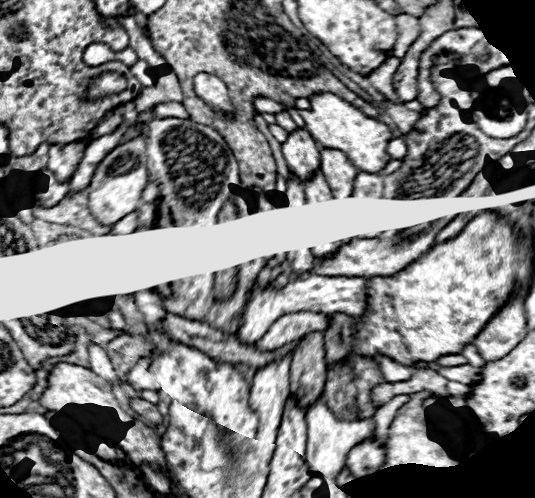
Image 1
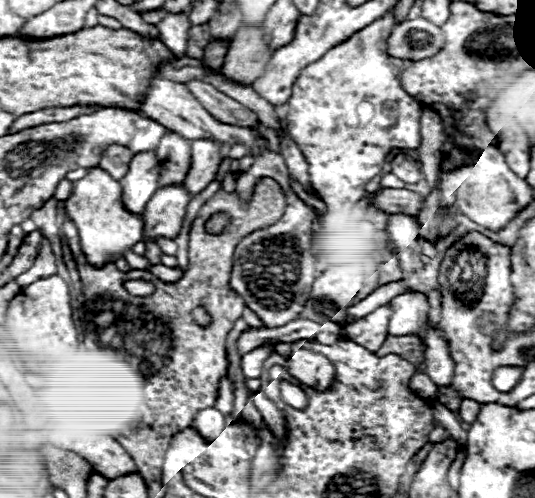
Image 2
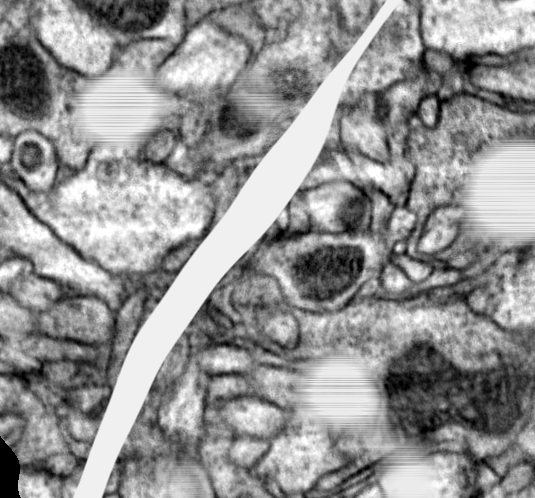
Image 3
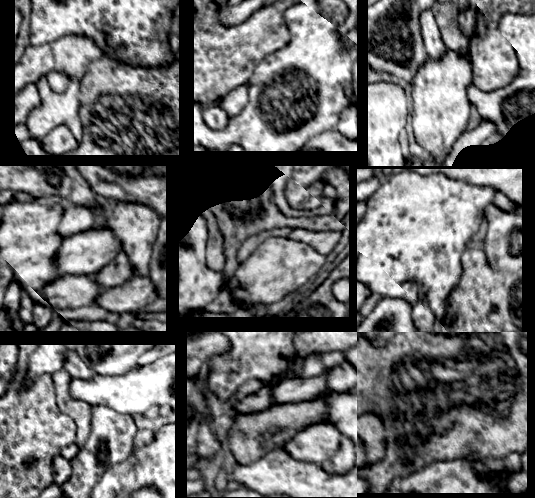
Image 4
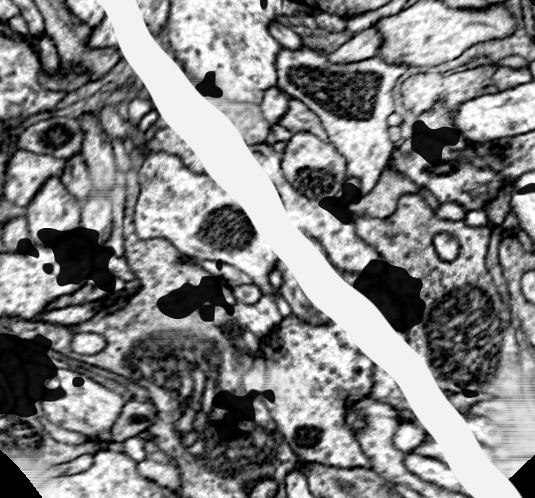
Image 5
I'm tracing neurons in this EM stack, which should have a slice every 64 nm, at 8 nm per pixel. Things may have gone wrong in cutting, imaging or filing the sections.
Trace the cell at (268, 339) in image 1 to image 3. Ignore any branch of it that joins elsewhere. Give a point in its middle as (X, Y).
(176, 356)

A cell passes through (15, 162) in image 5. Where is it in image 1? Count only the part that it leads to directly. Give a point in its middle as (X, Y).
(347, 295)

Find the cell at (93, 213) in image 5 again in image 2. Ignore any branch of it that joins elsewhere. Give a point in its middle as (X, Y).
(163, 216)

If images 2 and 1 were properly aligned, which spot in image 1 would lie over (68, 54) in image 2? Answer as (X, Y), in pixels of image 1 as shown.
(467, 315)

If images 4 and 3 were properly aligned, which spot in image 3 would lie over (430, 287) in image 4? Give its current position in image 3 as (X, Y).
(125, 151)

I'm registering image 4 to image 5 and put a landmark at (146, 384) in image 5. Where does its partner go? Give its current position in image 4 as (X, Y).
(461, 341)

